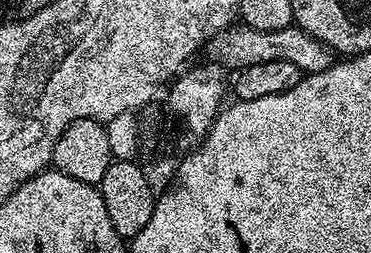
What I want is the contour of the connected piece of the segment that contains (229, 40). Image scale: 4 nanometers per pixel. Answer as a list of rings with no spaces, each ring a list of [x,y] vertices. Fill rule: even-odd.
[[[235,24],[210,39],[204,47],[204,54],[215,62],[211,62],[215,67],[223,71],[230,70],[229,72],[252,68],[252,64],[268,64],[268,60],[288,60],[288,64],[296,64],[296,68],[301,70],[303,75],[308,75],[324,72],[336,61],[329,46],[308,36],[308,32],[296,25],[279,28],[277,32],[260,32],[251,26]]]

